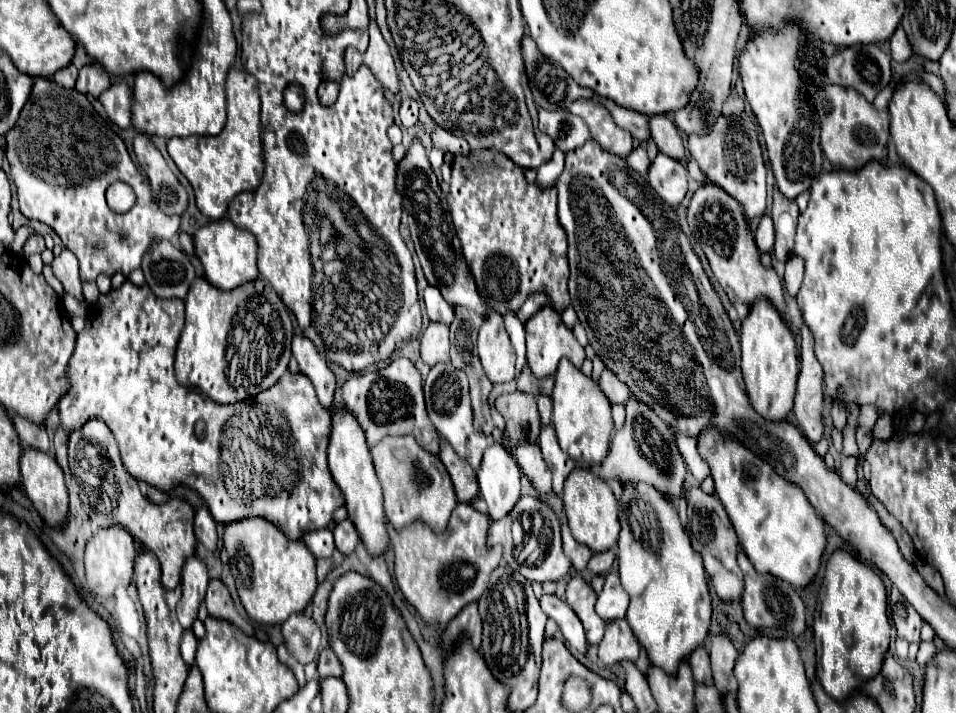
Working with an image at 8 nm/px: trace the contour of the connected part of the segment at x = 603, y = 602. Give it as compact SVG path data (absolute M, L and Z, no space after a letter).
M615 572L607 574L605 586L603 586L601 594L597 596L595 612L603 620L617 620L617 618L625 618L627 604L629 604L629 598L619 584L619 574L615 574Z

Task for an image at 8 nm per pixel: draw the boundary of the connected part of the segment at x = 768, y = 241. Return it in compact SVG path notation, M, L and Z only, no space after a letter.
M763 216L761 224L755 230L755 238L757 238L757 246L763 252L771 252L771 246L775 244L775 228L771 222L771 216Z

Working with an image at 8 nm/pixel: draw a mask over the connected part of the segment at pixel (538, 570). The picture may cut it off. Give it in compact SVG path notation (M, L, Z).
M555 520L547 522L551 530L551 546L547 548L547 554L541 562L541 566L523 566L519 570L527 580L531 582L557 582L567 576L571 570L569 558L563 554L563 542L561 542L561 524Z

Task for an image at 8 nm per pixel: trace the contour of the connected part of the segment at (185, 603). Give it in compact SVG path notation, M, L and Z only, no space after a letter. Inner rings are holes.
M189 556L181 570L183 596L177 604L177 618L183 628L191 628L193 620L197 618L197 608L205 598L207 584L209 584L209 574L205 562L197 556Z

